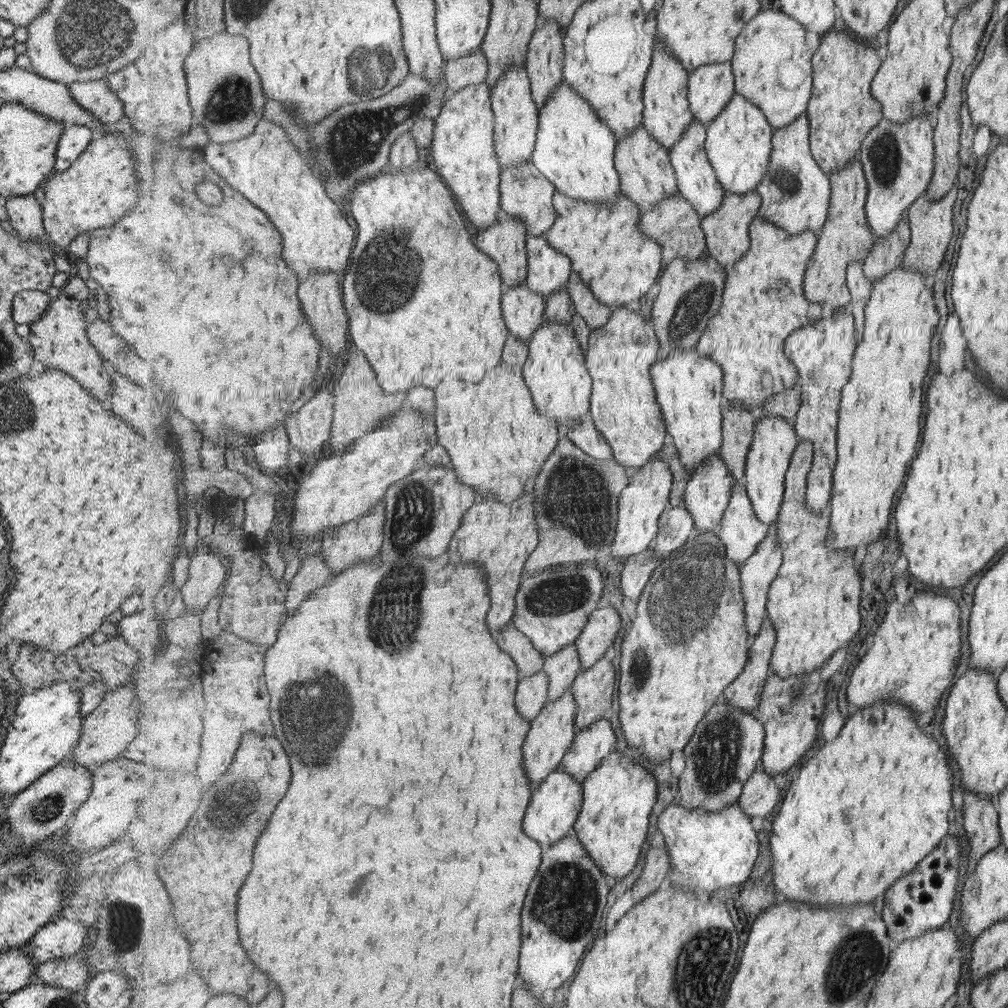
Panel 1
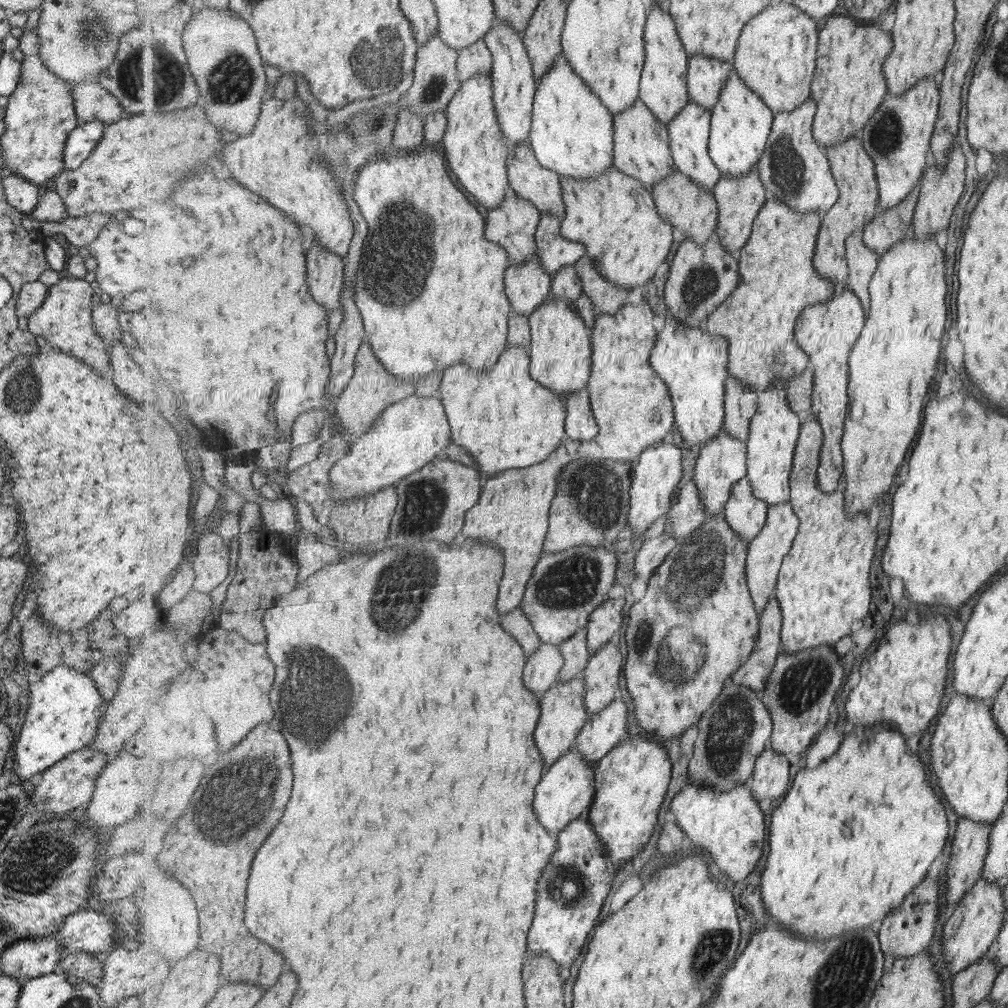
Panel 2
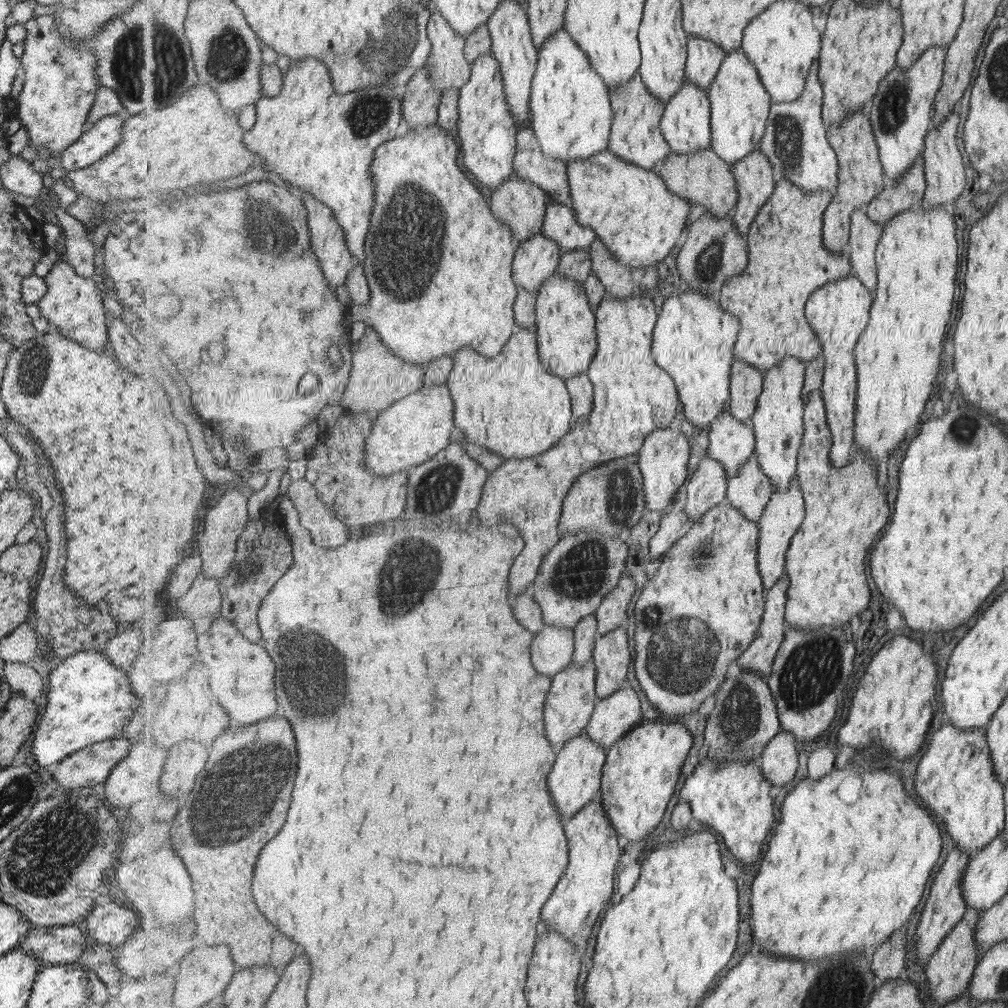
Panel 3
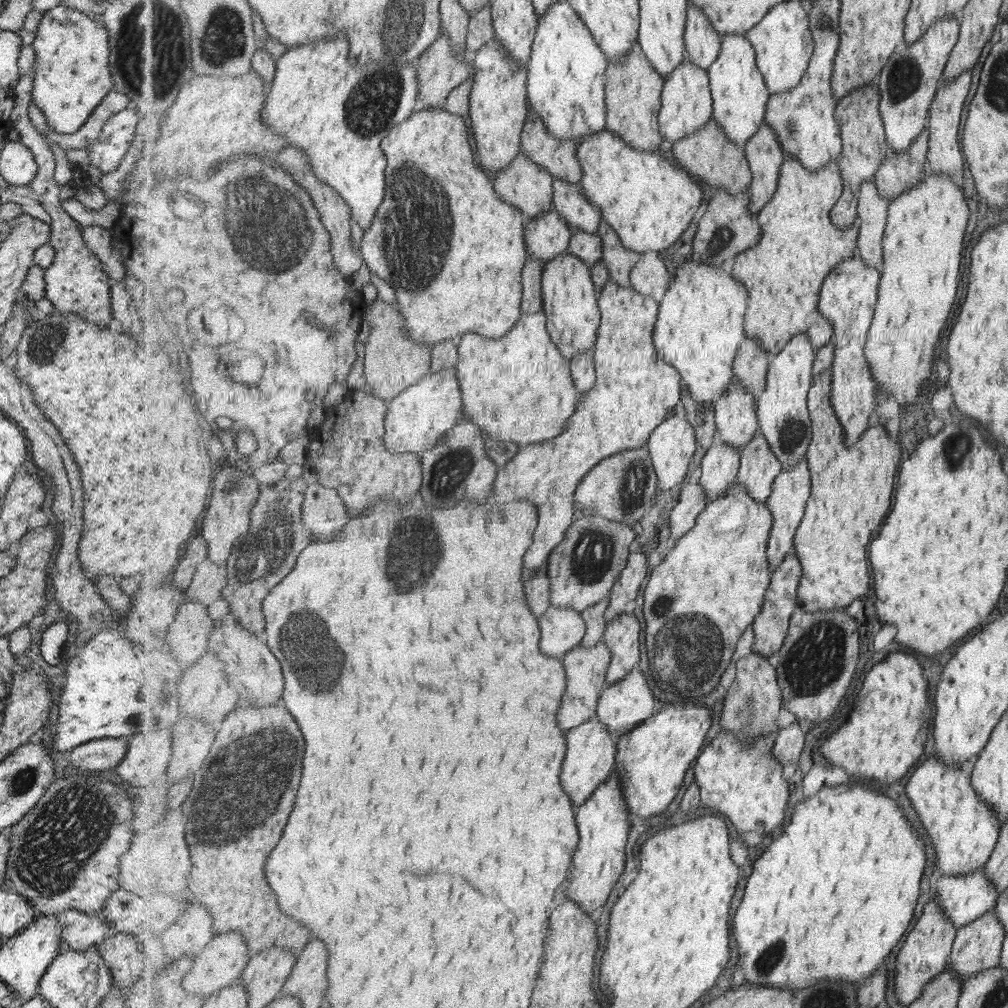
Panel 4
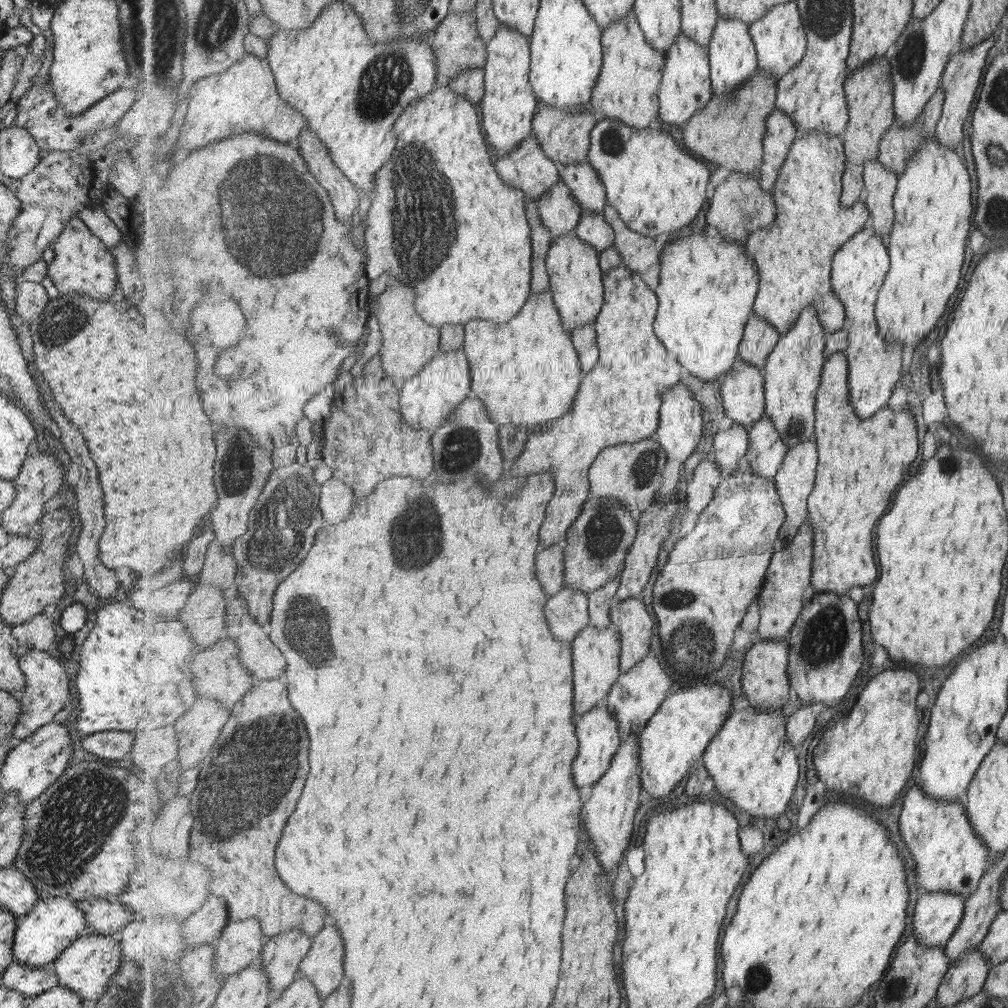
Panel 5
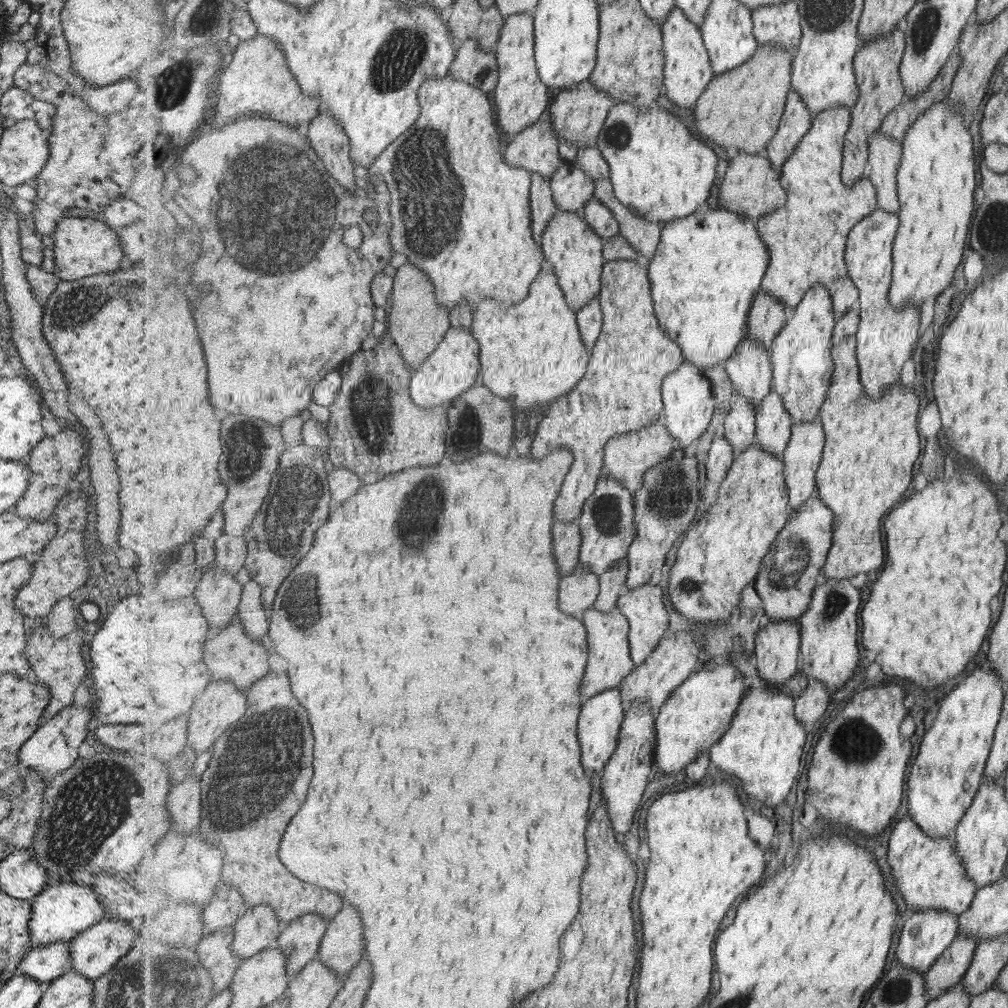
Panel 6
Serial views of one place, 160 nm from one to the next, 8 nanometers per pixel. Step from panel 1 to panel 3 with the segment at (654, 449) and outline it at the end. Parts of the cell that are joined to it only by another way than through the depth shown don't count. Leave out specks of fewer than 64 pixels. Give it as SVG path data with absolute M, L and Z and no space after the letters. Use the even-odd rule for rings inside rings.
M606 295L596 312L598 322L598 354L595 356L588 375L594 384L594 408L589 418L579 419L574 422L570 431L553 447L540 455L526 459L509 459L491 473L485 484L477 514L485 526L495 526L499 523L511 523L515 525L526 540L526 547L515 559L511 569L511 592L523 594L527 586L534 582L540 573L546 554L551 552L561 539L559 530L562 519L563 505L566 496L577 482L577 478L602 463L620 459L626 456L638 455L646 438L657 429L667 428L675 420L675 412L681 404L678 386L674 378L667 370L663 370L653 360L652 346L654 342L654 330L658 323L658 315L655 312L655 302L650 296L634 295L626 299ZM585 446L595 446L600 455L595 460L587 460L583 454Z

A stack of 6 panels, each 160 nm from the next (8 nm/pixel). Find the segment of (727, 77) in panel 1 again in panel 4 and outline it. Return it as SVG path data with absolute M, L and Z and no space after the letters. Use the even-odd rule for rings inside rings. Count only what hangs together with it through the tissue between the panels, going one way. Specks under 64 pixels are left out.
M689 4L685 37L688 58L708 70L718 59L724 37L707 14L695 4Z

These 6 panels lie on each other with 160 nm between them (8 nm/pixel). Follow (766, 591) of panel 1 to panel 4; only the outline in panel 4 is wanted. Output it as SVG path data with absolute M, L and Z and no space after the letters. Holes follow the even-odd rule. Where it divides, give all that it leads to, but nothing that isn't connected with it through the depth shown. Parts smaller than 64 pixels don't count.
M805 456L793 468L782 471L782 474L775 480L772 495L766 500L768 507L774 514L774 528L771 531L770 543L768 544L771 571L776 570L795 548L795 537L803 517L806 515L806 506L811 498L811 475L808 457Z

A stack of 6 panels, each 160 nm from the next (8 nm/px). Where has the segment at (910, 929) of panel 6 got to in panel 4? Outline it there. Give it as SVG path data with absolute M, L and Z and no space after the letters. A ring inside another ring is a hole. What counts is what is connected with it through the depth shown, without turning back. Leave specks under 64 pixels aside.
M987 864L965 876L944 875L936 882L935 894L942 912L959 930L994 908L999 893L986 875Z

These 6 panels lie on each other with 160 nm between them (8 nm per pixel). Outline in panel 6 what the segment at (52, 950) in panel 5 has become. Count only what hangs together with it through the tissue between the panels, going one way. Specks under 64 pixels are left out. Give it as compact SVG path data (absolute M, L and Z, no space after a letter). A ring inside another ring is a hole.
M59 881L46 884L42 890L29 901L31 907L28 922L28 935L32 948L37 945L48 945L57 941L71 940L82 930L104 918L104 907L101 906L93 889L73 881Z

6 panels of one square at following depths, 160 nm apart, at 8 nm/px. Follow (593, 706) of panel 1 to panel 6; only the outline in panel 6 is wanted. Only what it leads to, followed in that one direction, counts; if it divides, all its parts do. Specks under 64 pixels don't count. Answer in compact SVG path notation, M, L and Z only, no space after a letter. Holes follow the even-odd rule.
M644 584L642 587L625 590L618 600L618 607L629 619L631 654L636 665L643 664L668 634L671 616L665 606L665 589Z

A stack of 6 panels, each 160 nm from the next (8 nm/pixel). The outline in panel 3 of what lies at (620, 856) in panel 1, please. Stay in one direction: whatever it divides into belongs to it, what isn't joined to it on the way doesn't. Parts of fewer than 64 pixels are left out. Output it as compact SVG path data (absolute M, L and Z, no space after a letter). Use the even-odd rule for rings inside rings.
M658 716L643 719L608 749L601 798L622 843L643 840L659 826L677 790L681 770L693 744L693 734L683 722Z

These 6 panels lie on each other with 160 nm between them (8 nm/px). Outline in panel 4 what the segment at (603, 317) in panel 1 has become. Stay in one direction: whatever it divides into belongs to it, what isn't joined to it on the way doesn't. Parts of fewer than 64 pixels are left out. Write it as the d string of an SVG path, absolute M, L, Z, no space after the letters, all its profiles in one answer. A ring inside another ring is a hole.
M602 221L597 233L601 235L604 242L603 261L611 271L612 280L624 287L631 286L634 266L645 254L628 249L618 232L607 221Z

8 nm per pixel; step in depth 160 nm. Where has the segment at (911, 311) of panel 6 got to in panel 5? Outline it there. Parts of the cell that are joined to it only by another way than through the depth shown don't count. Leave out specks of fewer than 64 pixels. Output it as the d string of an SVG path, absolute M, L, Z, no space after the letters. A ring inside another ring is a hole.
M869 221L838 250L832 270L834 291L842 303L846 304L846 320L850 322L850 339L845 354L850 366L849 383L853 408L855 414L862 419L871 418L887 407L887 402L903 372L903 346L889 344L880 331L876 315L878 296L891 266L887 241L888 237L882 237Z

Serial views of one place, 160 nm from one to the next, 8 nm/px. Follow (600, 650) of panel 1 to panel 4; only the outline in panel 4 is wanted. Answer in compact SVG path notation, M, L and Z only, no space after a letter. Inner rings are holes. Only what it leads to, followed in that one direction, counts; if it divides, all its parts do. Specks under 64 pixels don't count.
M640 552L631 553L628 565L623 569L622 575L609 594L611 600L606 614L608 623L624 613L627 602L639 596L639 590L647 578L648 571L647 556Z

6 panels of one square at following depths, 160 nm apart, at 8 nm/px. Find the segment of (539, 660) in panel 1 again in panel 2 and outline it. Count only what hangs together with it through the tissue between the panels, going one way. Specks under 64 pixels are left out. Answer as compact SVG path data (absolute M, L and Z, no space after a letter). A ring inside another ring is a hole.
M521 606L503 616L503 628L507 628L507 632L511 632L521 642L528 658L537 653L543 643Z

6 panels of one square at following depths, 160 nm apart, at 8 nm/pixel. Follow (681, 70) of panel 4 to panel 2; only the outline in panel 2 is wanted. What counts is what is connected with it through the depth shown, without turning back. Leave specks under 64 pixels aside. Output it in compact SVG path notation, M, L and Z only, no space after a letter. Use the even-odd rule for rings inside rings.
M690 99L685 108L671 122L668 122L667 125L670 135L670 148L677 170L690 176L702 187L713 192L719 179L724 174L719 170L709 152L712 110Z

